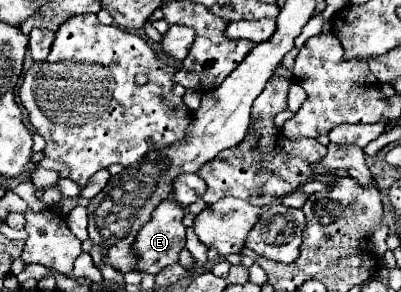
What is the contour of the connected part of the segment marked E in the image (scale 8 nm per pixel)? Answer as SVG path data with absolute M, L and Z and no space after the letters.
M166 199L156 207L156 211L152 213L152 219L138 231L132 245L132 251L136 253L136 259L138 259L136 271L156 275L160 269L178 263L178 255L186 243L186 227L182 225L182 217L184 217L184 209L172 199Z

